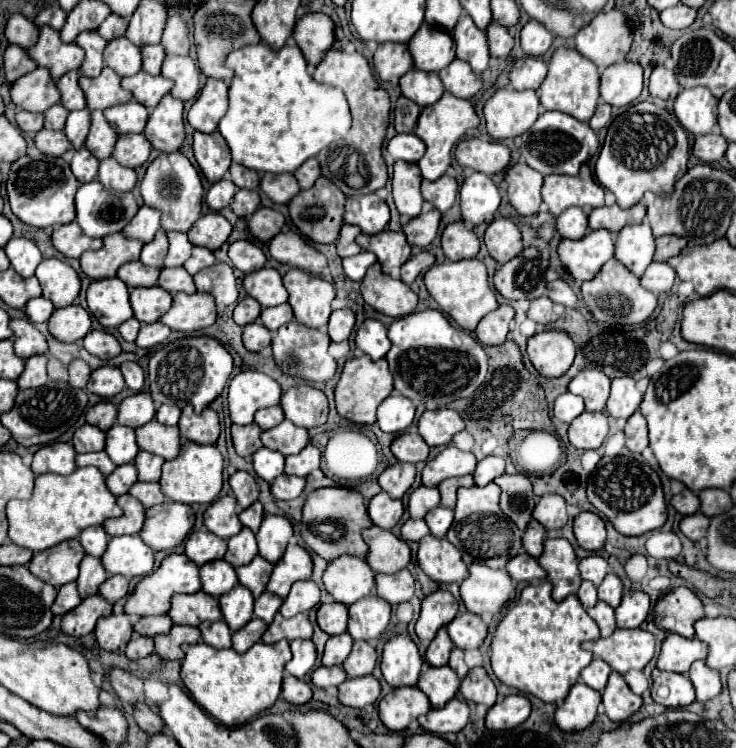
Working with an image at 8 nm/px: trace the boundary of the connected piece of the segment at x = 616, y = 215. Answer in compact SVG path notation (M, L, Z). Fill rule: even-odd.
M641 203L633 205L631 209L621 209L619 205L613 207L597 207L589 215L591 229L609 229L611 233L619 233L625 225L641 223L645 217L645 207Z

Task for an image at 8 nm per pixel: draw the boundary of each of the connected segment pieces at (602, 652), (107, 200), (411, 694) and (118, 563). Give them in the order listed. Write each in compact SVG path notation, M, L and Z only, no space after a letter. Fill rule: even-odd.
M615 629L611 637L585 641L583 647L601 657L613 671L625 675L631 669L643 669L655 653L655 637L643 629Z
M99 181L85 183L75 195L77 223L89 237L107 237L123 231L137 213L131 193L117 193L101 187Z
M399 687L379 701L379 717L391 731L403 731L411 719L425 715L431 709L429 699L417 687Z
M139 535L113 537L101 557L101 563L109 575L123 575L127 579L145 577L153 571L153 551Z

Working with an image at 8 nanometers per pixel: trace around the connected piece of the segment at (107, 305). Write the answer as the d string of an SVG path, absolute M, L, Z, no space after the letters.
M117 277L93 281L87 289L87 305L103 327L119 327L133 317L129 289Z

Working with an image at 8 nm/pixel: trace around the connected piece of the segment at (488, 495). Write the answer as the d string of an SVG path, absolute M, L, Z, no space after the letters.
M495 483L487 487L471 487L471 489L457 489L457 507L455 507L455 521L447 531L449 543L453 543L461 555L465 565L473 563L487 563L495 557L511 559L521 551L521 531L515 527L513 521L507 521L501 507L499 507L501 489Z

